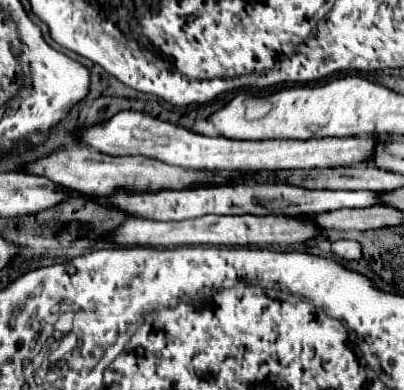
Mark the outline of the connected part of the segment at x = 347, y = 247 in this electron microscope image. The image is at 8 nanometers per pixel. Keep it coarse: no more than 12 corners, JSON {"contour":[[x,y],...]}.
{"contour":[[353,240],[331,244],[331,252],[341,260],[359,260],[361,246]]}

